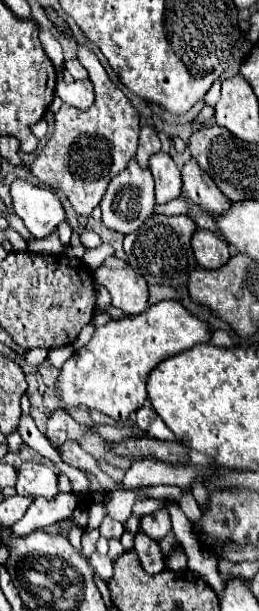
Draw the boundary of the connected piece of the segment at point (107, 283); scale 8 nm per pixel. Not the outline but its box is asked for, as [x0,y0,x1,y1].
[95,256,147,314]

